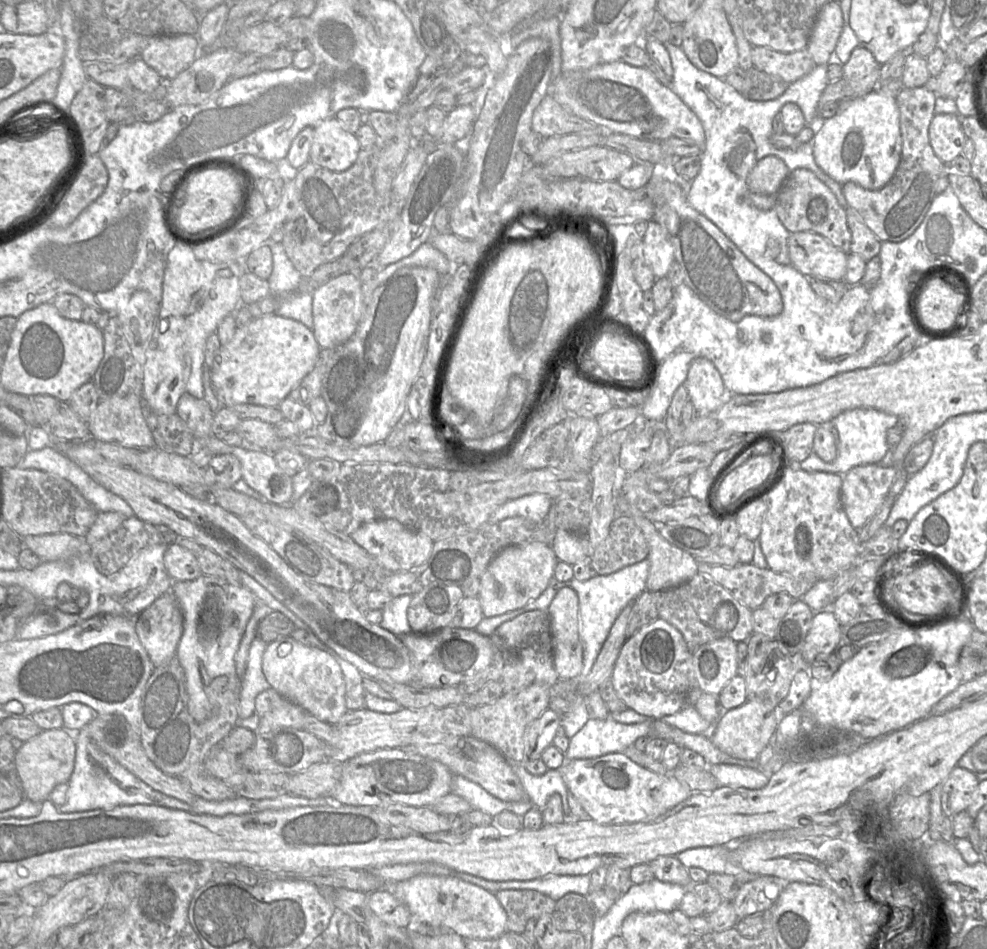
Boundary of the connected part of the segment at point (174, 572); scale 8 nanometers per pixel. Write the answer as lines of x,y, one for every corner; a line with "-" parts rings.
177,543
165,552
164,565
173,581
194,580
202,575
196,555

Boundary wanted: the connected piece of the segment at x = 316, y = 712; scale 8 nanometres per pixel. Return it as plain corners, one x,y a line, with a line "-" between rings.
291,636
275,640
266,647
262,670
271,688
320,721
335,724
348,711
340,665
332,655
319,648
303,645

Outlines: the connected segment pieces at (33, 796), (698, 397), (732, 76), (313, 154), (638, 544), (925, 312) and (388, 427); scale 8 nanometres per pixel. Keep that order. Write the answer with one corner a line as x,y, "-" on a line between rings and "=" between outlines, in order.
63,728
42,731
17,747
13,767
24,797
42,803
49,799
57,785
68,783
74,768
75,752
75,735
=
703,357
694,359
690,364
685,387
699,416
719,409
728,396
719,371
710,360
=
755,67
733,69
724,80
744,98
751,101
768,101
781,96
789,84
778,76
770,75
=
329,118
314,126
309,160
328,170
343,172
355,163
361,149
355,134
347,131
336,118
=
617,515
607,537
591,551
592,567
596,575
609,575
648,555
648,543
633,519
=
938,278
926,281
914,295
911,315
915,322
928,330
950,326
961,305
961,294
951,290
=
407,266
395,271
373,292
371,301
353,335
335,347
329,369
322,379
321,397
327,405
326,420
304,435
319,437
332,444
357,448
383,443
400,421
406,399
418,377
429,336
434,298
439,293
440,274
433,268

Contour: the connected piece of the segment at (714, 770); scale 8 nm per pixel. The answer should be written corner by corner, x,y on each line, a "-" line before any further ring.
713,764
708,765
707,769
717,779
720,786
761,789
767,785
771,777
757,768
739,765

